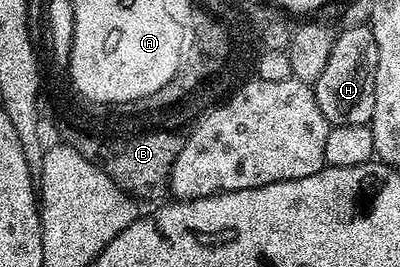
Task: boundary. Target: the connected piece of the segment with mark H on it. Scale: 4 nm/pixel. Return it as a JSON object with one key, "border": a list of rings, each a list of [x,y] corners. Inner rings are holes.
{"border":[[[347,27],[334,38],[327,66],[323,73],[319,73],[319,81],[312,84],[315,101],[319,109],[323,109],[323,117],[330,125],[372,124],[375,113],[376,68],[377,46],[372,27]]]}

